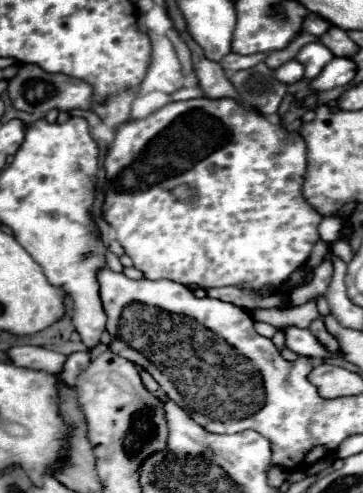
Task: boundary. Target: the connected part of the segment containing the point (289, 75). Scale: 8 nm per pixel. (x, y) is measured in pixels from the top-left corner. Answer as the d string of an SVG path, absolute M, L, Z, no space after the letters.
M291 60L291 62L285 62L283 66L279 66L275 70L275 78L283 84L295 84L299 80L303 80L303 66L297 62L297 60Z

